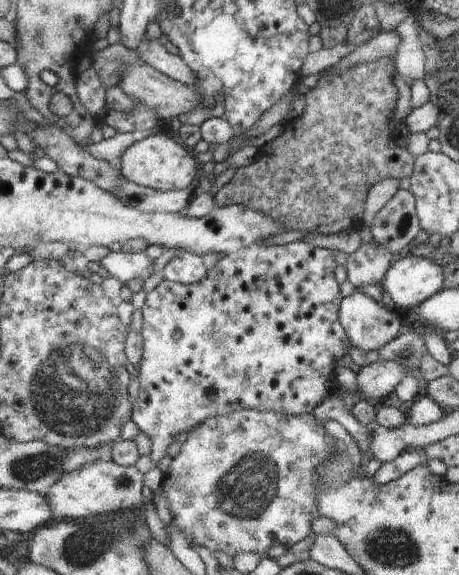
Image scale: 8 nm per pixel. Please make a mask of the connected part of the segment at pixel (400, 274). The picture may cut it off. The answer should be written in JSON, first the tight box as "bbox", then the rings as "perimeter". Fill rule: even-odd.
{"bbox":[379,256,443,311],"perimeter":[[[422,256],[393,258],[379,285],[395,307],[408,311],[441,290],[443,270],[438,261]]]}

